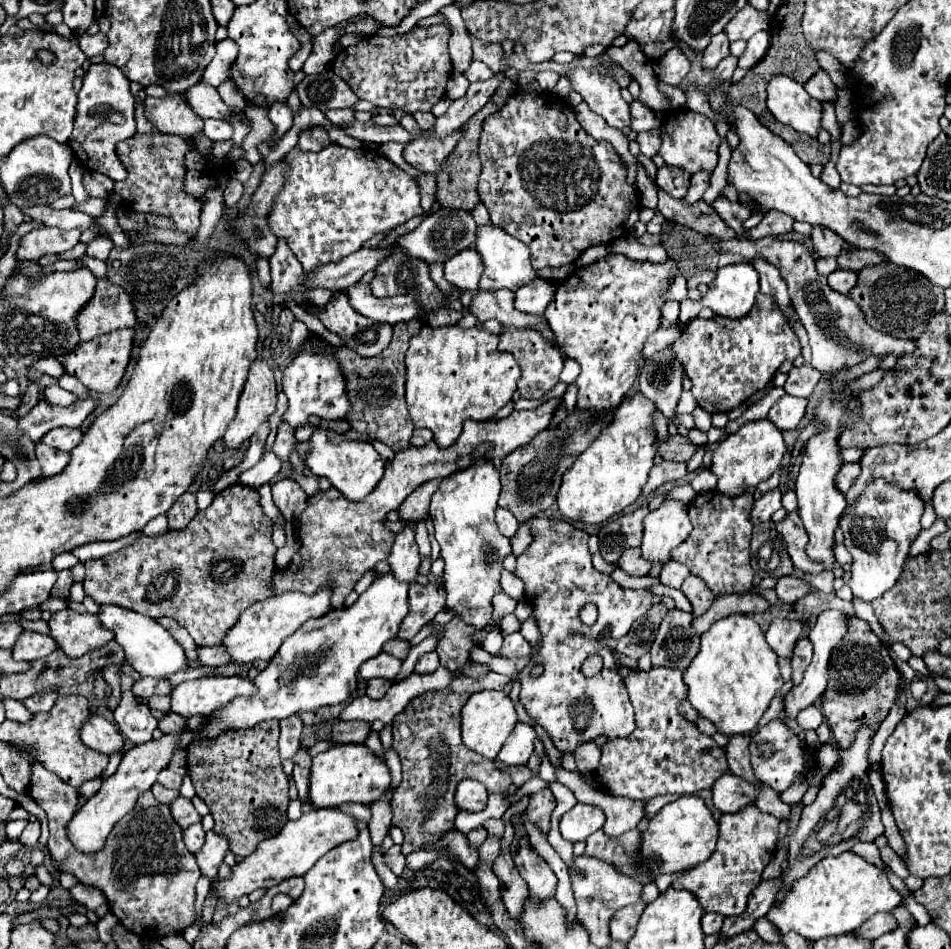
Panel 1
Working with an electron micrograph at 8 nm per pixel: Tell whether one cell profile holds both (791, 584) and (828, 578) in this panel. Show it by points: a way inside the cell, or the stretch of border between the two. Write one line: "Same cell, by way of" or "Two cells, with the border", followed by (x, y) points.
Two cells, with the border (798, 573), (799, 577), (802, 577), (804, 581), (810, 583), (811, 585), (814, 585), (815, 590)

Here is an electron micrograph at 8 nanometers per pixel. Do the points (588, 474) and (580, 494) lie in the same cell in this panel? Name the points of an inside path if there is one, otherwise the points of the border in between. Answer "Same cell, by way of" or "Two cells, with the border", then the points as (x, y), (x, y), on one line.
Same cell, by way of (575, 482)

